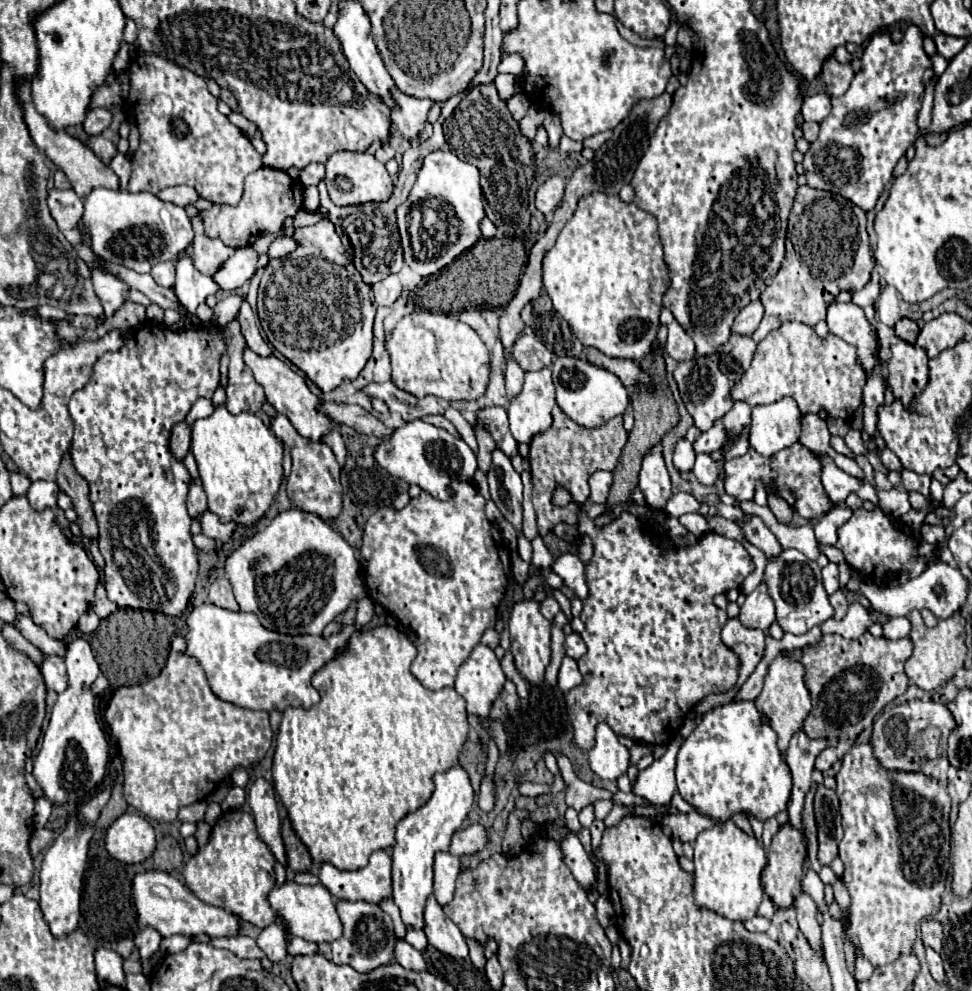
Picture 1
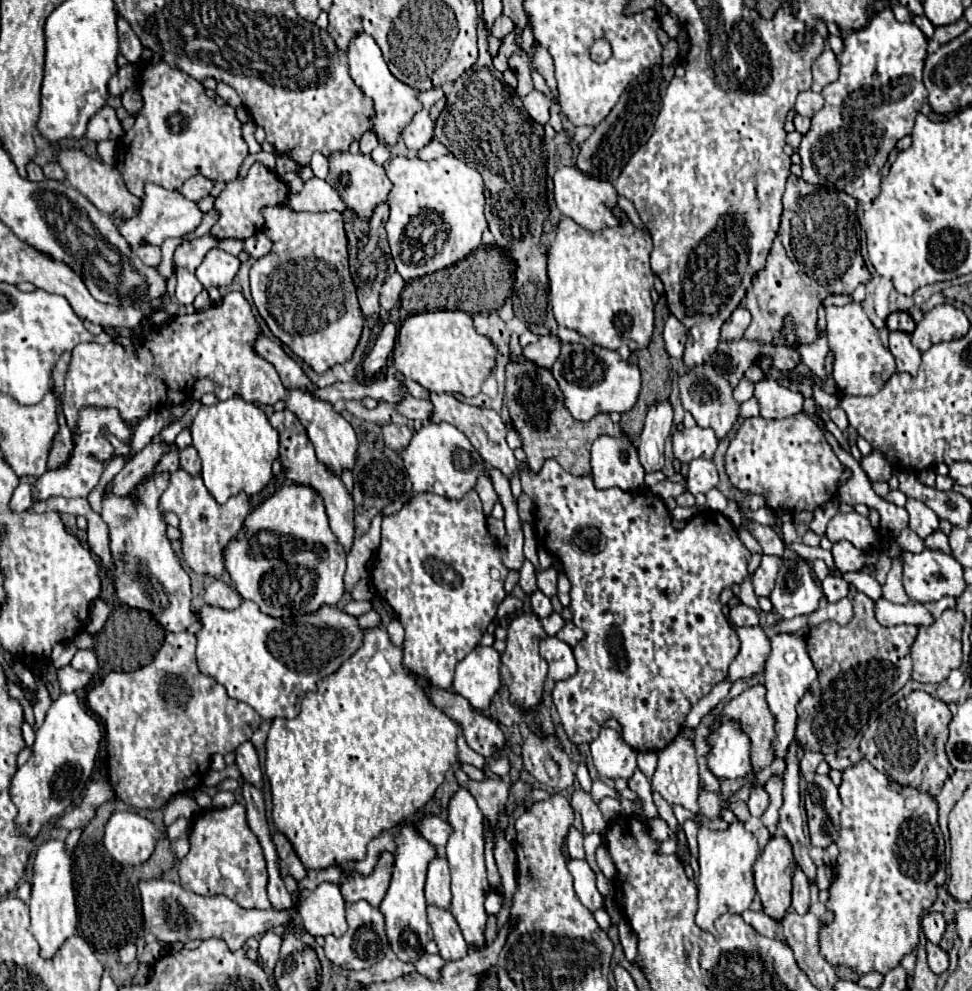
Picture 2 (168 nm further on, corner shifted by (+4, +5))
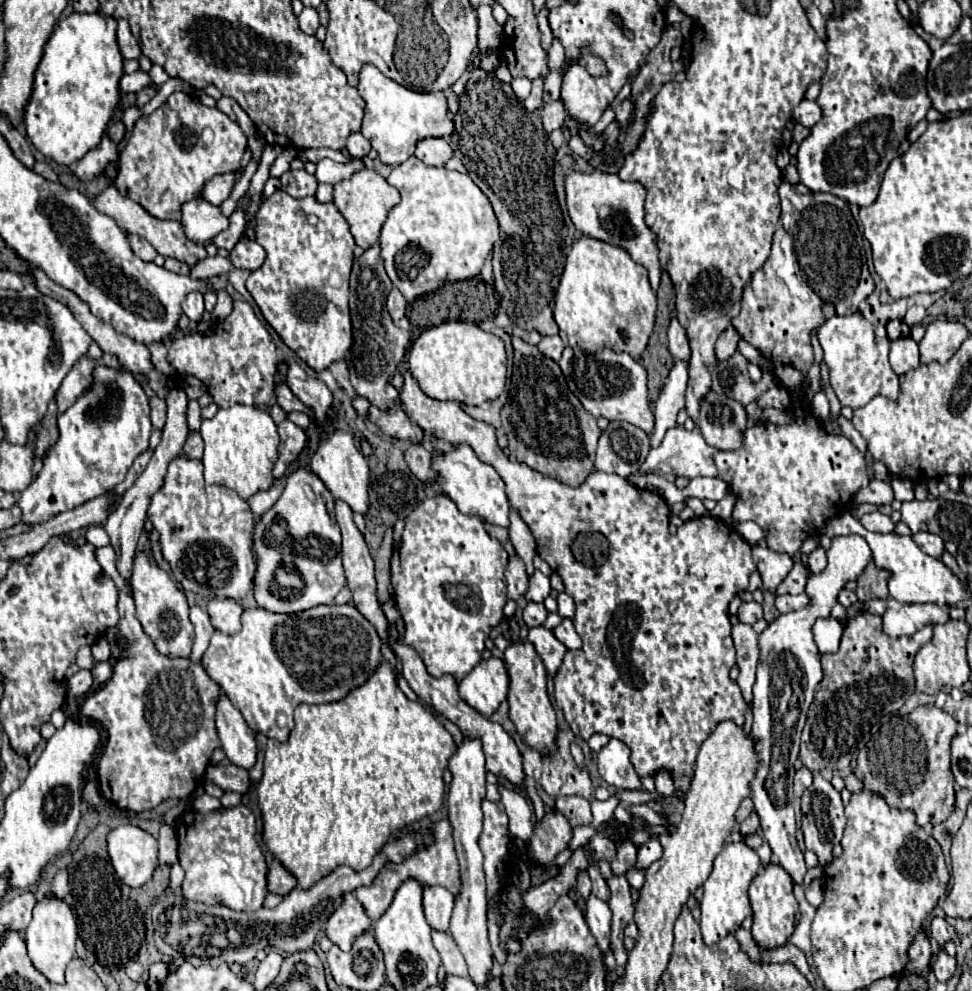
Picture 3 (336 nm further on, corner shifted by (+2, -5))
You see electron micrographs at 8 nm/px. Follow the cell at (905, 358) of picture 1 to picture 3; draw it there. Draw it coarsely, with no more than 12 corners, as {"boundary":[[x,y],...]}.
{"boundary":[[912,337],[890,343],[890,365],[904,375],[920,365]]}

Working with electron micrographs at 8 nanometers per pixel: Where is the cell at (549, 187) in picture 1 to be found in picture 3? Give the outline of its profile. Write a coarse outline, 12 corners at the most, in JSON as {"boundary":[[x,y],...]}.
{"boundary":[[572,171],[566,205],[576,229],[624,247],[660,285],[640,183]]}

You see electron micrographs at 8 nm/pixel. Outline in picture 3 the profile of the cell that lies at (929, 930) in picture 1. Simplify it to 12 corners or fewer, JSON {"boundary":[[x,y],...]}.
{"boundary":[[934,917],[930,935],[940,947],[954,937],[946,919]]}

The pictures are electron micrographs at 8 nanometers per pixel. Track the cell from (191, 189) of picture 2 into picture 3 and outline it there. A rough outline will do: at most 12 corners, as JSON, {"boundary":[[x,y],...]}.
{"boundary":[[218,175],[202,187],[202,199],[220,205],[234,187],[234,175]]}

